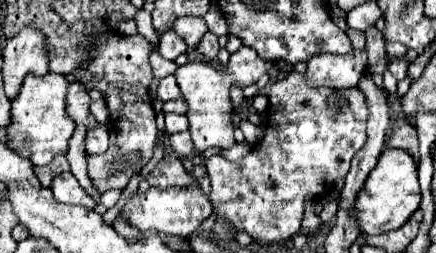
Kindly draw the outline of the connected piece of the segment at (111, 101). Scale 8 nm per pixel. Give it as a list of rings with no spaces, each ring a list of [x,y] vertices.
[[[106,34],[102,38],[102,44],[94,56],[94,60],[88,62],[86,68],[80,68],[72,74],[68,74],[70,82],[82,82],[88,90],[100,90],[104,94],[106,106],[110,110],[108,120],[108,132],[110,132],[110,148],[108,152],[100,156],[86,156],[88,160],[88,176],[92,178],[92,184],[100,192],[106,192],[110,188],[124,190],[126,184],[134,174],[142,170],[142,166],[148,164],[152,154],[158,148],[158,126],[156,126],[156,112],[148,104],[148,84],[152,80],[150,70],[150,42],[142,34],[124,36],[124,34]]]

